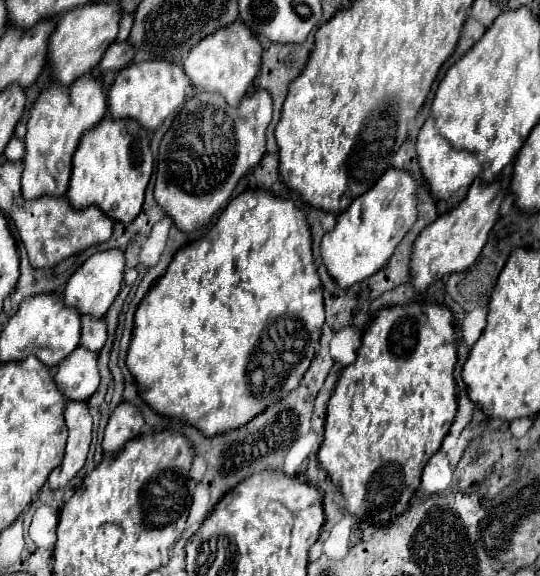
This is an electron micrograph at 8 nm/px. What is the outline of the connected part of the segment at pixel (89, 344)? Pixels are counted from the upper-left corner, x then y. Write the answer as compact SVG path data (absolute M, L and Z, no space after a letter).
M82 316L82 340L80 344L84 348L90 348L92 352L100 352L100 348L106 342L106 320L94 318L94 316Z

